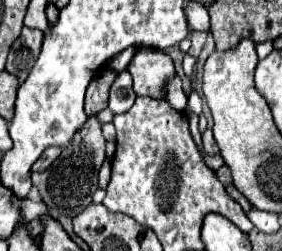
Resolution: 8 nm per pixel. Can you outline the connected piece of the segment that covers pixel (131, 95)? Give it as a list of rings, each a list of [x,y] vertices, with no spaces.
[[[123,70],[117,80],[111,86],[111,96],[109,96],[109,108],[113,114],[123,114],[125,110],[131,108],[135,102],[135,92],[133,92],[133,80],[127,70]]]

